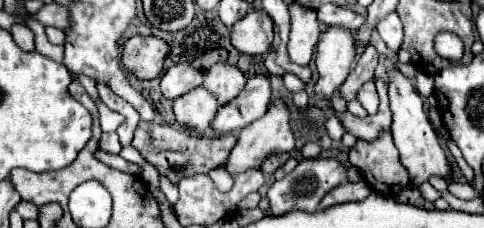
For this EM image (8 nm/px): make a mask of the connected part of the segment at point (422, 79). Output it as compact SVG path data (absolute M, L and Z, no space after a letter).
M427 74L417 76L417 90L421 96L429 96L433 92L433 78Z

